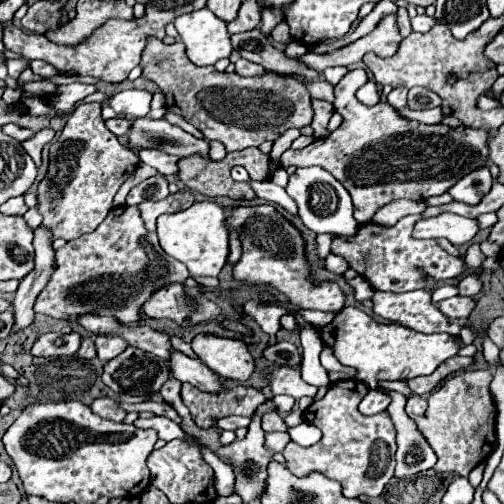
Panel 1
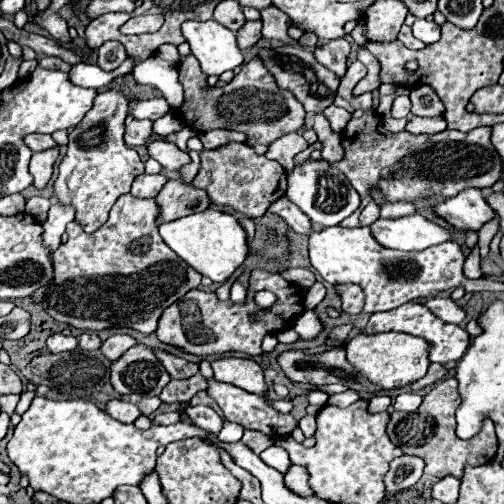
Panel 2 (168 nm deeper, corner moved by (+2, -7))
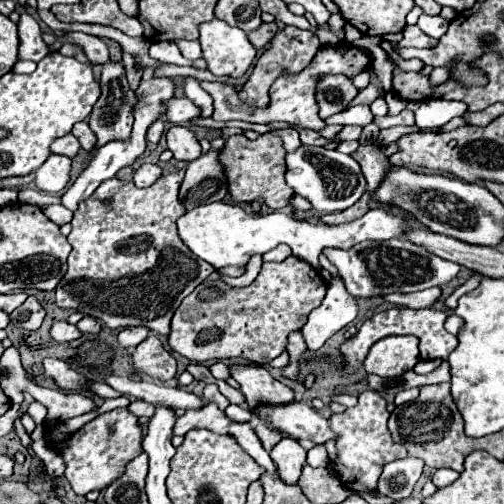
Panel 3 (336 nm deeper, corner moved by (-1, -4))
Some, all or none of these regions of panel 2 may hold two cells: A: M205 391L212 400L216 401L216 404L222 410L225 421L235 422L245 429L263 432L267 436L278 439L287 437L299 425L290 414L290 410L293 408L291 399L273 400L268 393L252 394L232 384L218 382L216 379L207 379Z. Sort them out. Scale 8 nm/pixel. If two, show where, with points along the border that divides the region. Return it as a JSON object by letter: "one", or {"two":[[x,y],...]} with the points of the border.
{"A":{"two":[[261,395],[279,413],[289,413]]}}

